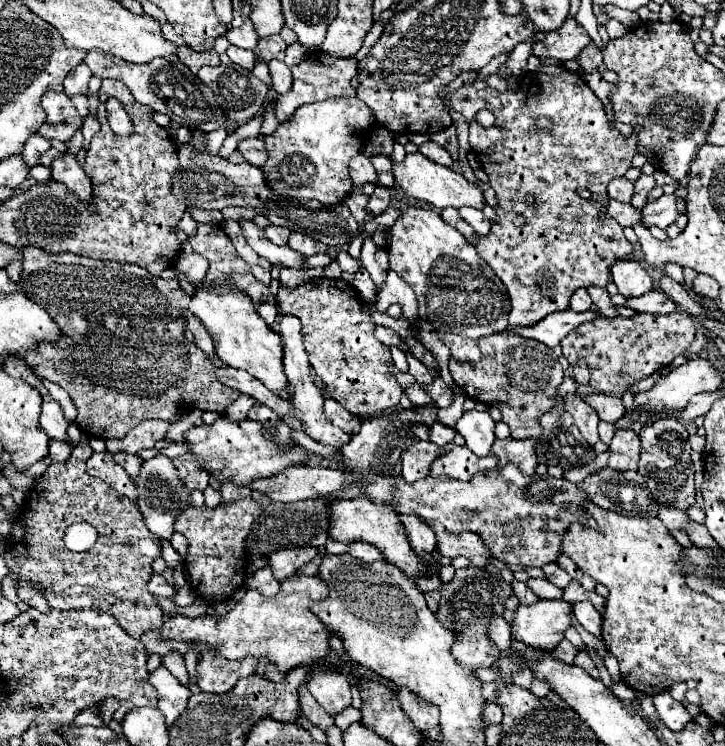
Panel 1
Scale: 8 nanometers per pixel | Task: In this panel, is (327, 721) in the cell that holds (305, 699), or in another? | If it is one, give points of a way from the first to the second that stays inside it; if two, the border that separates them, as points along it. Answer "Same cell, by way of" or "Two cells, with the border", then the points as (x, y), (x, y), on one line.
Same cell, by way of (315, 710)

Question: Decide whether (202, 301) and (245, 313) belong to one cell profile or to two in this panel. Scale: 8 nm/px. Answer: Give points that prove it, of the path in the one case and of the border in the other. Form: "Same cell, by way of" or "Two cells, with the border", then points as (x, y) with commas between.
Same cell, by way of (229, 322)

